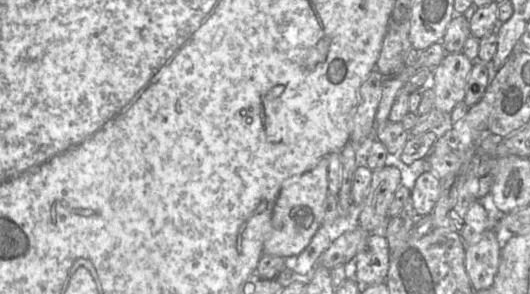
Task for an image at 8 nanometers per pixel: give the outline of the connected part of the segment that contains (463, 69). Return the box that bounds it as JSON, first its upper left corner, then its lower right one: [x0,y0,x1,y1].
[427,53,473,115]

